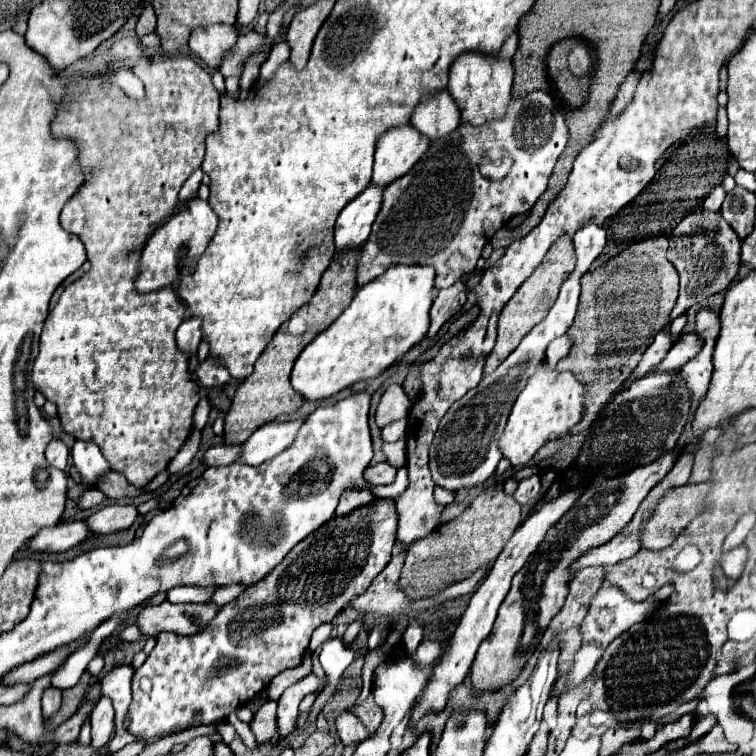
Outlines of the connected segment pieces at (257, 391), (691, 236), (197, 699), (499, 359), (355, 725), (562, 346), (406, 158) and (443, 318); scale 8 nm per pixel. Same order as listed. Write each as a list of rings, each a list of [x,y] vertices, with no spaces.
[[[349,251],[341,259],[333,259],[331,267],[323,273],[323,279],[319,283],[315,297],[311,297],[297,313],[293,313],[293,317],[285,325],[279,327],[273,341],[269,343],[269,349],[265,349],[265,353],[259,357],[255,371],[237,387],[237,393],[231,401],[231,409],[225,417],[225,445],[241,445],[257,427],[269,421],[275,421],[283,413],[293,413],[301,407],[303,397],[289,383],[293,363],[299,357],[299,353],[321,331],[325,331],[351,303],[357,287],[355,283],[357,257],[359,257],[359,251]]]
[[[705,209],[689,213],[671,231],[669,237],[667,257],[675,265],[681,277],[681,291],[671,317],[675,319],[691,305],[697,305],[715,293],[727,291],[727,287],[735,281],[739,271],[739,251],[741,251],[741,239],[719,213],[709,213]]]
[[[375,499],[373,505],[365,505],[353,511],[349,517],[335,517],[329,525],[311,533],[305,541],[297,543],[291,553],[257,585],[247,587],[237,599],[223,605],[209,625],[195,635],[181,636],[161,632],[155,649],[147,661],[135,671],[133,677],[133,701],[129,707],[129,731],[137,737],[149,739],[161,733],[169,733],[171,727],[189,727],[195,715],[201,715],[203,723],[225,719],[231,711],[245,705],[253,695],[263,691],[275,675],[285,669],[301,665],[301,657],[309,647],[313,631],[345,609],[355,597],[365,593],[371,581],[383,571],[391,559],[397,533],[397,513],[393,499]]]
[[[559,237],[553,243],[553,247],[547,251],[547,255],[543,257],[543,261],[537,265],[537,269],[533,271],[533,275],[525,281],[525,285],[521,285],[521,289],[511,297],[509,305],[503,309],[503,313],[499,317],[497,343],[493,347],[493,353],[489,353],[489,357],[485,361],[485,369],[483,369],[485,375],[493,373],[507,359],[507,355],[521,343],[521,339],[547,315],[547,311],[551,309],[551,305],[557,299],[561,283],[565,281],[565,277],[569,277],[569,273],[573,269],[575,269],[573,241],[571,241],[571,237]]]
[[[351,711],[339,715],[335,721],[335,727],[337,727],[337,733],[339,733],[343,745],[359,745],[367,737],[371,737],[369,729]]]
[[[561,335],[559,339],[555,339],[555,341],[549,345],[549,349],[547,349],[547,361],[549,361],[549,365],[555,367],[557,361],[563,359],[563,357],[569,353],[569,349],[571,349],[571,341],[569,341],[567,335]]]
[[[411,125],[389,129],[377,141],[373,185],[387,187],[395,179],[403,177],[427,151],[429,139],[421,137]]]
[[[457,281],[449,289],[441,289],[433,301],[431,307],[431,325],[427,331],[427,337],[435,337],[437,331],[447,323],[467,301],[467,287],[465,283]]]

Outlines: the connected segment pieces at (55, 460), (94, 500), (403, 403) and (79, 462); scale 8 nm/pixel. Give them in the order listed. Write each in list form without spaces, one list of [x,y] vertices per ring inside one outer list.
[[[53,439],[53,441],[47,445],[45,457],[47,457],[47,461],[49,461],[53,467],[65,469],[65,467],[67,467],[67,461],[69,461],[69,449],[67,449],[67,445],[65,445],[61,439]]]
[[[93,487],[93,489],[89,489],[85,495],[81,495],[79,507],[81,507],[81,509],[91,509],[91,507],[97,507],[103,499],[105,499],[105,495]]]
[[[389,385],[385,389],[385,393],[381,395],[381,401],[379,401],[379,407],[377,407],[377,415],[375,415],[377,427],[383,429],[385,425],[407,417],[409,409],[411,409],[411,401],[405,395],[403,387],[401,385]]]
[[[75,441],[71,455],[75,467],[81,473],[81,479],[89,485],[95,485],[95,481],[109,471],[107,459],[93,441]]]

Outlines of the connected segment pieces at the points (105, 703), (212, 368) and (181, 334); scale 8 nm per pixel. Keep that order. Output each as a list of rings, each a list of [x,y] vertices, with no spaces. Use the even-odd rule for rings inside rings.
[[[101,697],[101,701],[97,703],[97,707],[91,713],[91,747],[95,751],[101,751],[109,743],[109,739],[115,731],[113,717],[115,717],[115,711],[113,711],[111,699]]]
[[[211,355],[197,367],[197,379],[199,383],[205,387],[205,389],[211,389],[211,387],[221,387],[221,385],[227,385],[231,375],[227,371],[225,365],[219,365]]]
[[[189,317],[185,319],[177,329],[177,345],[181,351],[193,355],[201,343],[201,317]]]

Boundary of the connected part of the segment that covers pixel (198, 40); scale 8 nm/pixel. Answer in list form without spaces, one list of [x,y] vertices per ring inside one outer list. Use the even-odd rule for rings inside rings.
[[[207,25],[195,29],[189,39],[189,49],[209,67],[219,69],[223,55],[237,43],[237,31],[229,25]]]

